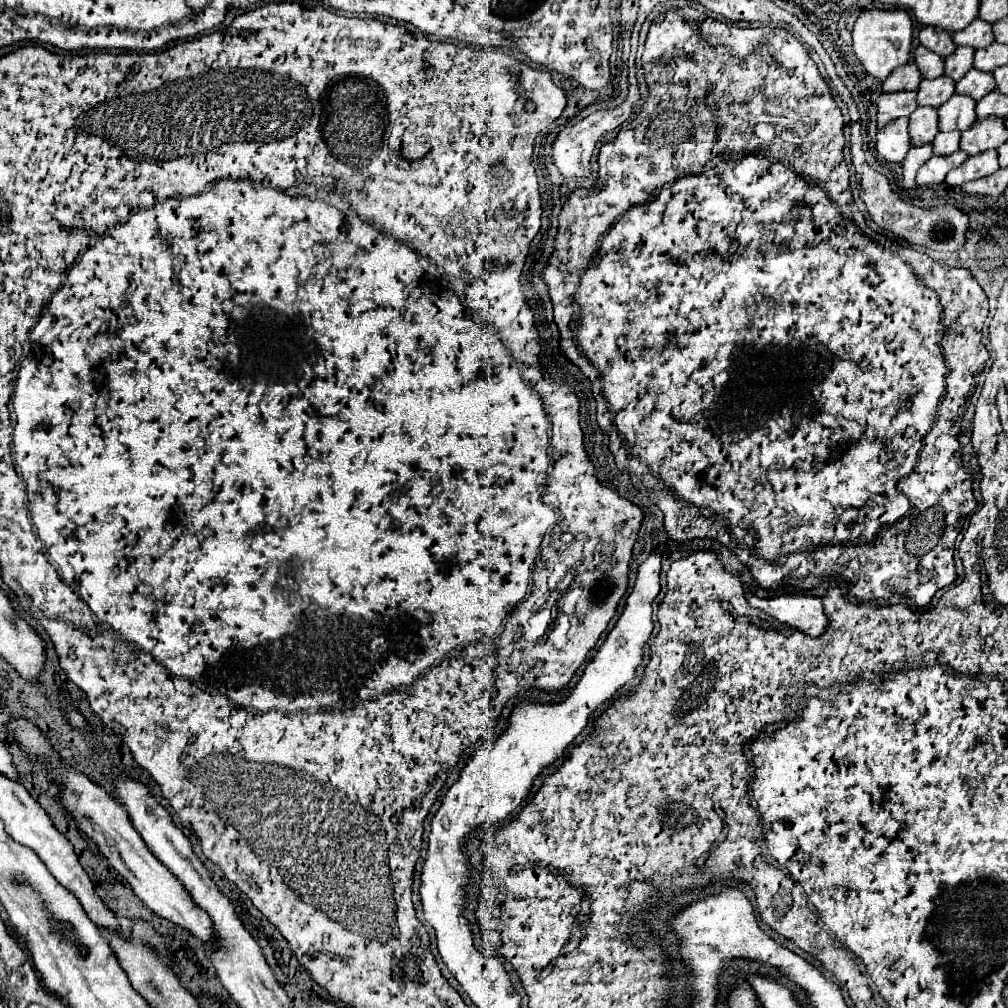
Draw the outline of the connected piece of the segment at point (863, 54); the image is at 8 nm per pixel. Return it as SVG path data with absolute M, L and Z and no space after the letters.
M904 9L864 11L854 23L852 47L854 47L856 57L864 65L864 69L878 81L884 81L884 77L890 75L894 67L908 63L908 55L910 55L910 47L912 47L912 19L910 19L910 15Z

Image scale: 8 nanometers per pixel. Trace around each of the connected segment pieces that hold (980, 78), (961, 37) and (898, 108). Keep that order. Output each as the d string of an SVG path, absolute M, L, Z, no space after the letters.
M970 69L958 83L956 83L956 93L958 95L970 95L974 101L980 101L984 95L994 91L994 77L992 73L984 73L978 69Z
M974 19L966 29L952 33L952 39L956 45L968 45L974 49L982 49L982 47L994 43L992 25L982 19Z
M898 91L898 93L882 93L876 101L878 107L878 129L882 129L888 121L898 117L908 117L916 105L916 91Z

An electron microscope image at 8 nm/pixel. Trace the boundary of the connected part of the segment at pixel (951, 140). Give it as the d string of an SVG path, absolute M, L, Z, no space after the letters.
M948 131L948 133L938 133L932 141L934 155L950 155L960 149L960 131Z

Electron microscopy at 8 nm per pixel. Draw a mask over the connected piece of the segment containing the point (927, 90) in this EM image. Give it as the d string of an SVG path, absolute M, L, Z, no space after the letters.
M950 77L938 79L922 79L918 87L918 103L932 103L932 107L940 107L954 95L954 81Z

